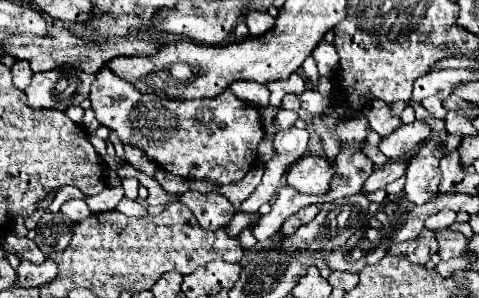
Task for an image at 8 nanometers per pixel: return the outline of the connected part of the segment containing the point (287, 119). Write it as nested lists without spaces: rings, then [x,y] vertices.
[[[279,109],[277,111],[277,115],[275,115],[275,127],[279,129],[279,131],[287,131],[287,129],[291,129],[293,125],[295,125],[295,121],[297,121],[297,113],[295,111],[289,111],[289,109]]]

